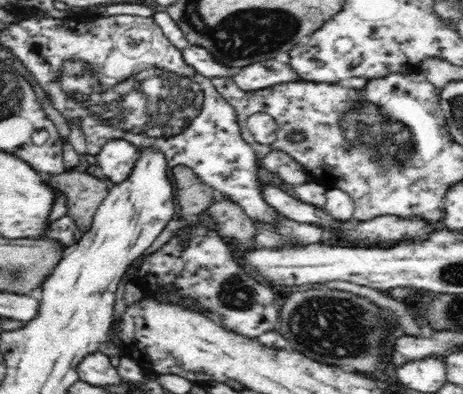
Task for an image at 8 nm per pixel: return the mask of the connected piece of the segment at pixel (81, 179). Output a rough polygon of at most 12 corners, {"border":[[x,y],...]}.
{"border":[[86,172],[48,177],[66,196],[67,215],[84,233],[108,195],[108,181]]}

